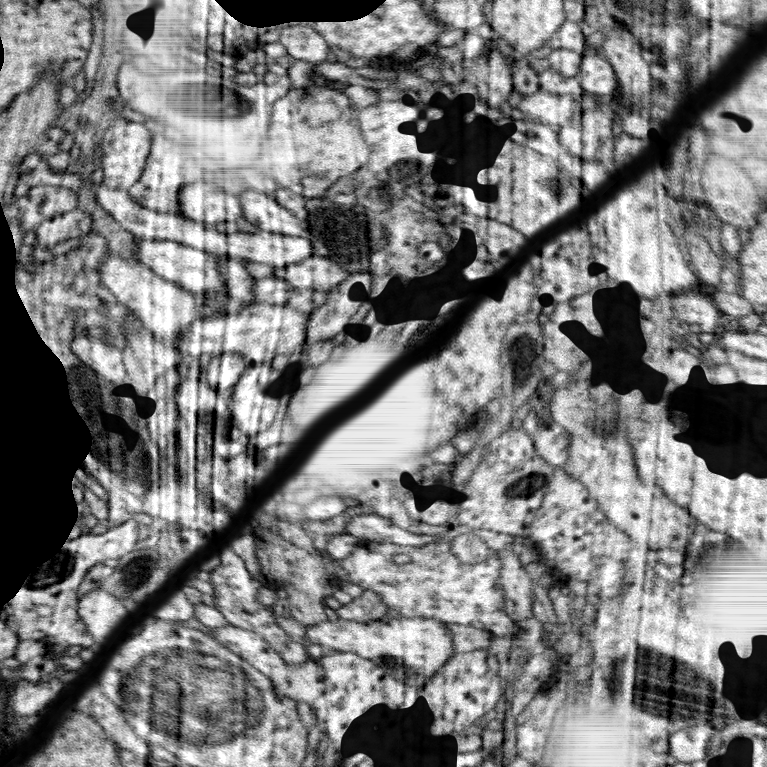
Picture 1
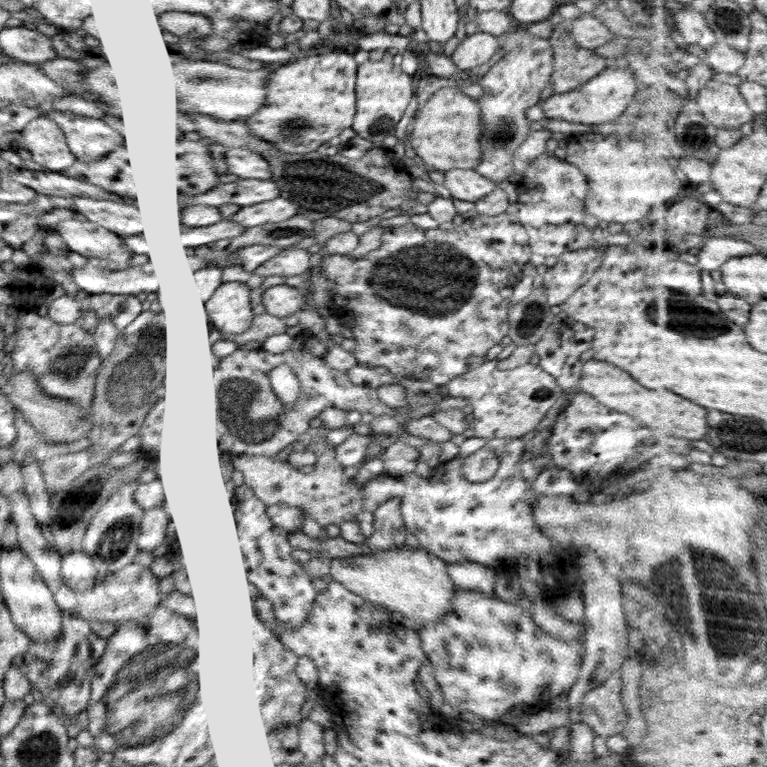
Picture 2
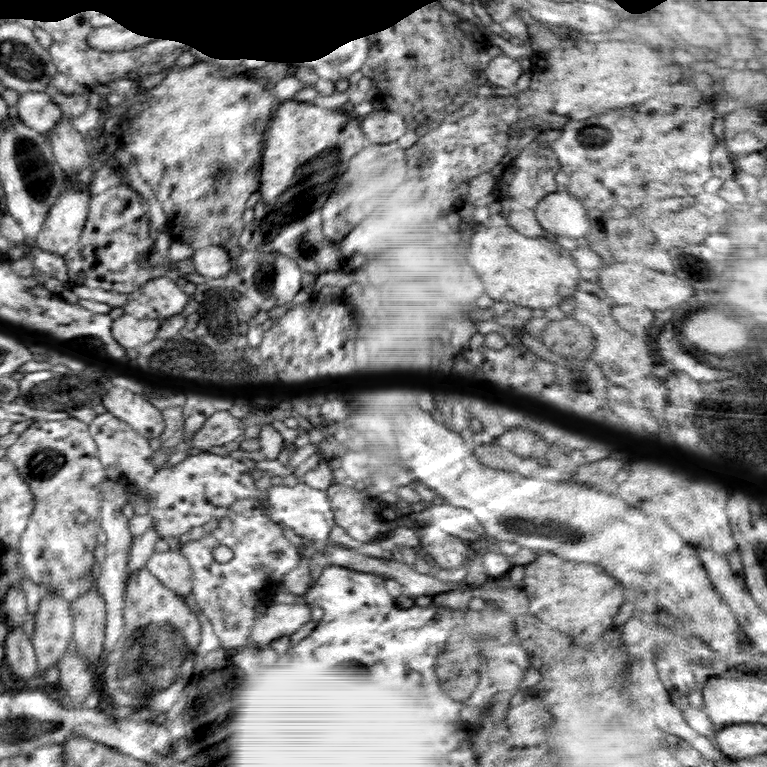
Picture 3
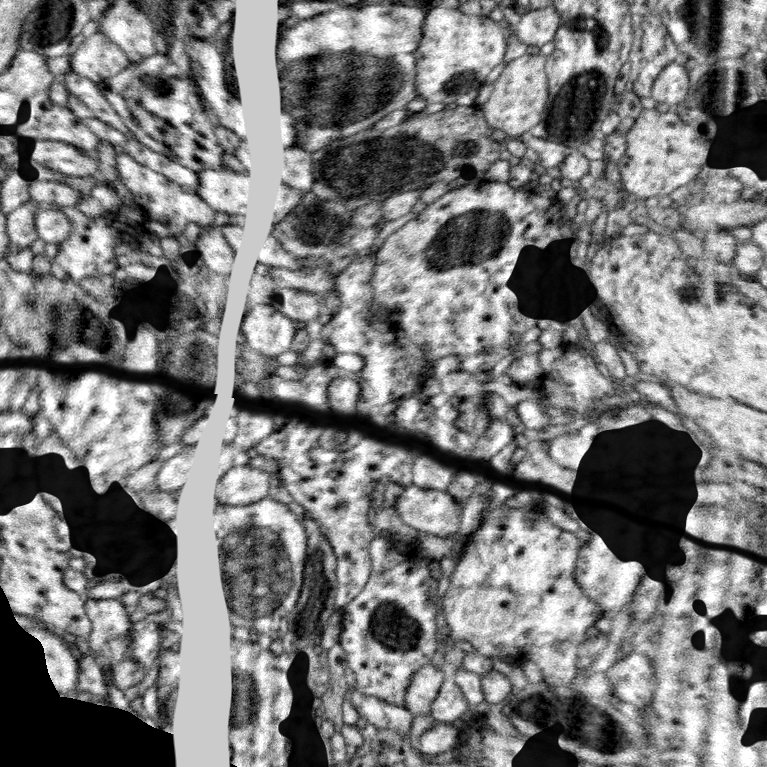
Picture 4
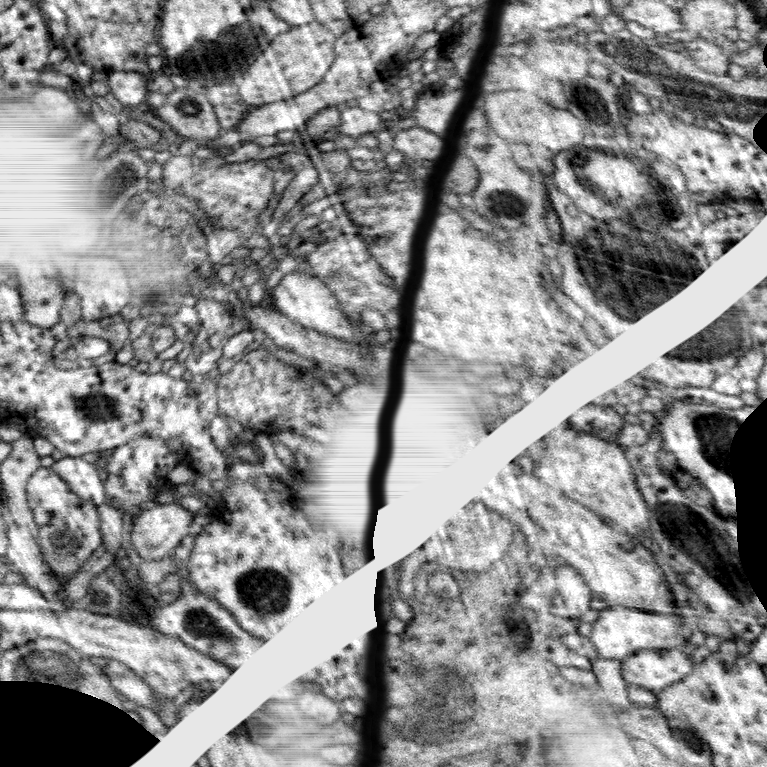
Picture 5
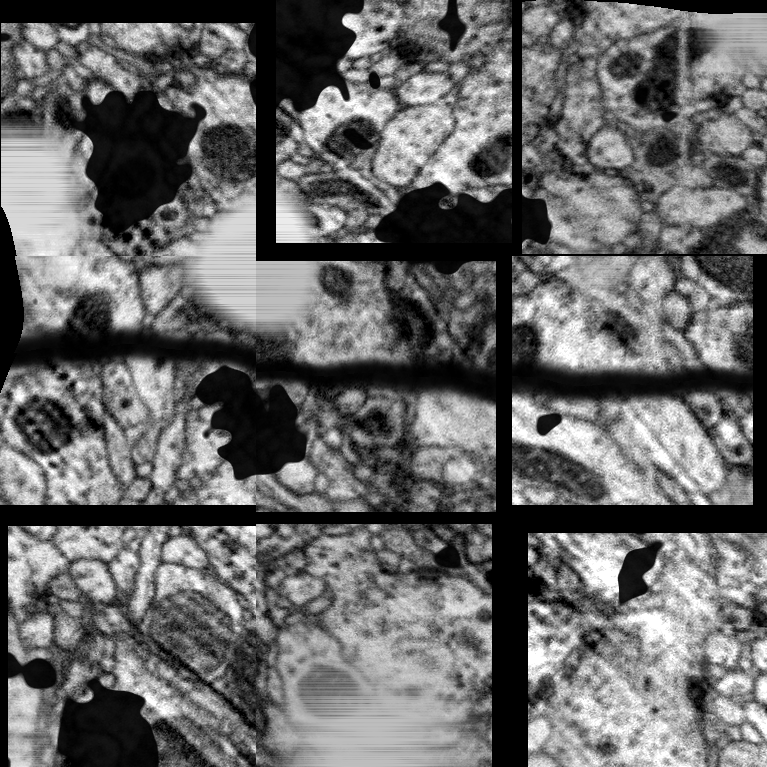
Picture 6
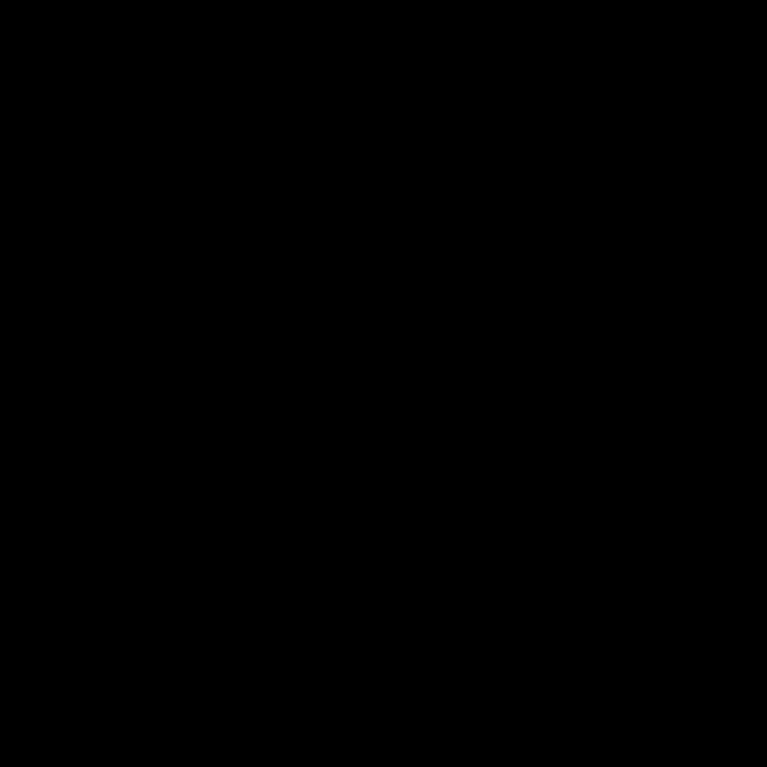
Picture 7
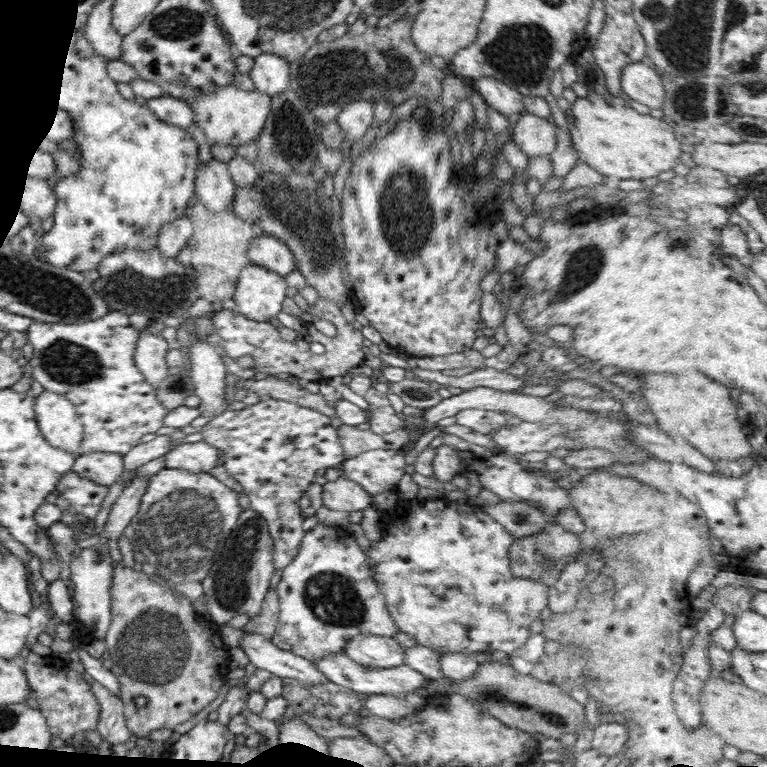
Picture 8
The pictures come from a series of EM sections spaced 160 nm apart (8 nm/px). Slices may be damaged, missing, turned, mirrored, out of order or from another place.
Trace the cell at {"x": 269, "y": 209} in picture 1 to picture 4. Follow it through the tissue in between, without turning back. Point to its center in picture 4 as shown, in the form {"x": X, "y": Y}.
{"x": 235, "y": 115}

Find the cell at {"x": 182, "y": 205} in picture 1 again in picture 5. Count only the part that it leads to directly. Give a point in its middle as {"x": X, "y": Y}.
{"x": 7, "y": 64}

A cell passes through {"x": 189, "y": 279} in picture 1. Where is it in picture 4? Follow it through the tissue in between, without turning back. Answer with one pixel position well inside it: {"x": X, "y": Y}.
{"x": 85, "y": 90}

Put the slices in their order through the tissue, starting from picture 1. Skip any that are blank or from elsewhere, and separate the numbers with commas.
1, 2, 4, 8, 6, 3, 5

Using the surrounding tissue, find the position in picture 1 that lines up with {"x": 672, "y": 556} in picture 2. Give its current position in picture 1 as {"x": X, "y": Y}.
{"x": 620, "y": 652}

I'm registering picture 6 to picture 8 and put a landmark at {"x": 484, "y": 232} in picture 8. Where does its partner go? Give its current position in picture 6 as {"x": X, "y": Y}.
{"x": 439, "y": 315}

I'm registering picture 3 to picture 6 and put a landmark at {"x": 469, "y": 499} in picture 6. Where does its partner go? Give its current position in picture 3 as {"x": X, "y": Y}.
{"x": 475, "y": 550}

